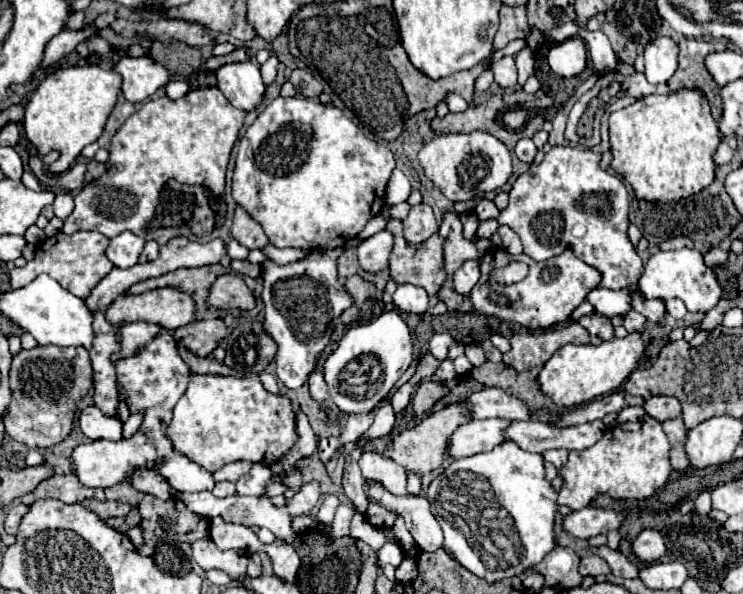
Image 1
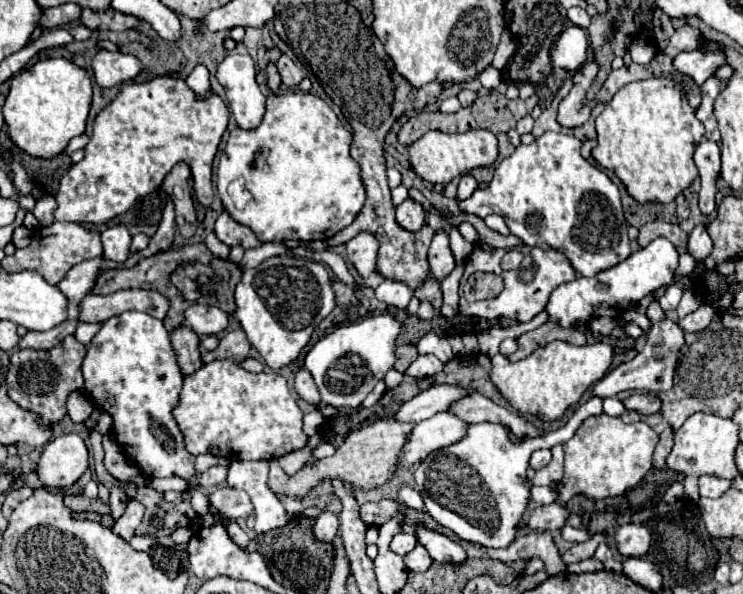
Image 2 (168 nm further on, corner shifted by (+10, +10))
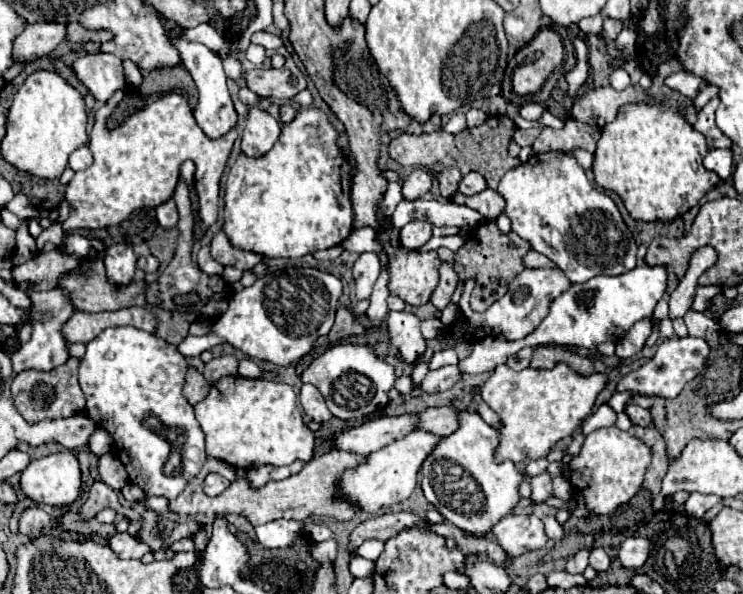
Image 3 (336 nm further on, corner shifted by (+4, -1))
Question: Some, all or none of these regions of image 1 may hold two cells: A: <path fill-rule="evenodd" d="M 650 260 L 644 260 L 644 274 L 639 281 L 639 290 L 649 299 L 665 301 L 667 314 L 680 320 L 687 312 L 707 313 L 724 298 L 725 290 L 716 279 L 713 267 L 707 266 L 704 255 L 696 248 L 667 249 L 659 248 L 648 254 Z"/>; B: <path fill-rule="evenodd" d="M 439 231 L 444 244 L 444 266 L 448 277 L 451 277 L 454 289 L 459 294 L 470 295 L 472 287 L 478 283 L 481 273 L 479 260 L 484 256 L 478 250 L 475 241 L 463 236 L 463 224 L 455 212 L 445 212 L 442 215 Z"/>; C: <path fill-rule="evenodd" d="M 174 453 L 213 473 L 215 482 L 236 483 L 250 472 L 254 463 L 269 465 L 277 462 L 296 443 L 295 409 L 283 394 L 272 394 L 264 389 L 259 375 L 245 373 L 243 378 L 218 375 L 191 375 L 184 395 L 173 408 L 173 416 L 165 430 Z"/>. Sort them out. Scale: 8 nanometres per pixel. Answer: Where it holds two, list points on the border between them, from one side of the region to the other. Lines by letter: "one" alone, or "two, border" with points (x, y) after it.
A: two, border (665, 301), (670, 298), (678, 298), (688, 311)
B: two, border (478, 261), (476, 259), (467, 259), (452, 276)
C: two, border (254, 462), (248, 459), (232, 461), (225, 463), (213, 473)

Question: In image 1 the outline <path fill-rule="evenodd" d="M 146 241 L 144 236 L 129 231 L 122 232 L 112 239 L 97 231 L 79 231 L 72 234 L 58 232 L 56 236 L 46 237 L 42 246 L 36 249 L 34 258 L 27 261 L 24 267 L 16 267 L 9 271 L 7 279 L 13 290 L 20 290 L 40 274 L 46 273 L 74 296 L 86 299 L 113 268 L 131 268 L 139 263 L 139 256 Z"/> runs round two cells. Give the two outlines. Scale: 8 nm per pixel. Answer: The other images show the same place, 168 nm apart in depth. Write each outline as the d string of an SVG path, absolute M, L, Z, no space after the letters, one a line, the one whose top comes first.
M79 231L72 234L58 232L56 236L46 237L42 246L36 249L34 258L27 261L24 267L9 271L7 279L13 290L20 290L40 274L46 273L74 296L89 298L102 278L115 268L105 254L108 244L109 238L97 231Z
M125 231L118 236L109 239L105 254L108 260L117 268L131 268L139 263L139 256L145 246L144 236L138 236L134 232Z

